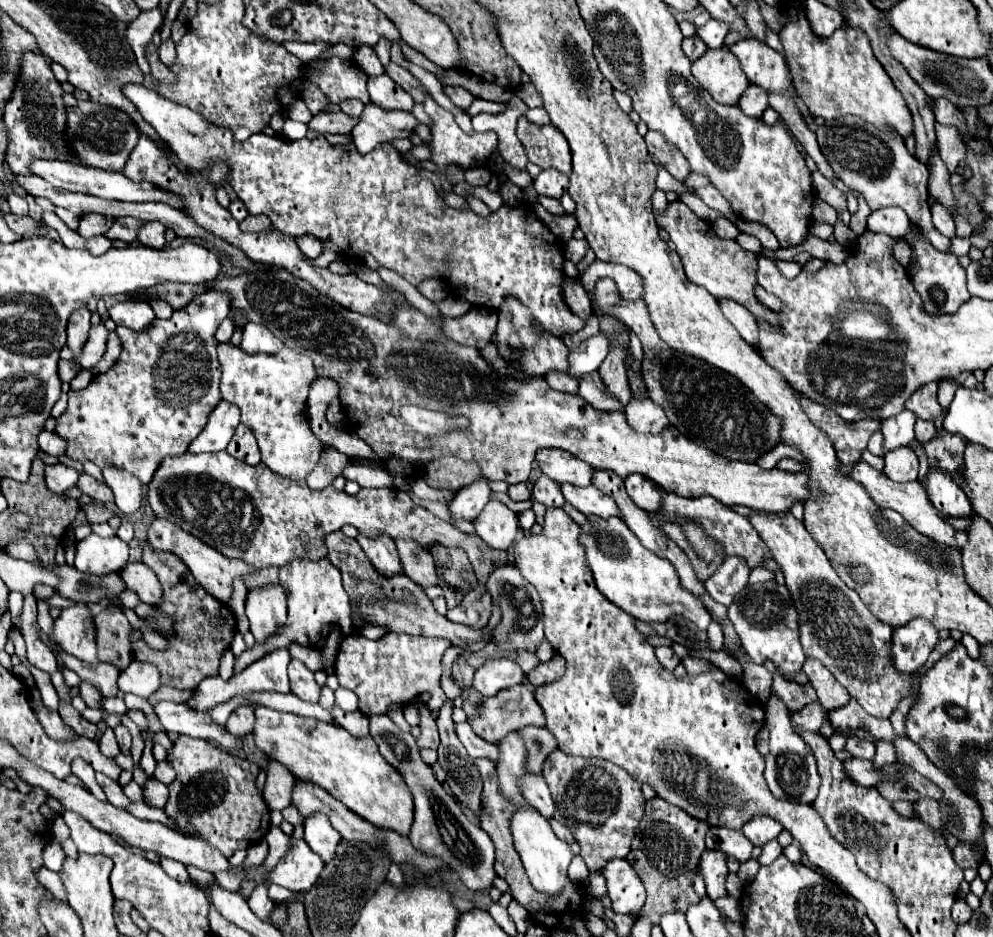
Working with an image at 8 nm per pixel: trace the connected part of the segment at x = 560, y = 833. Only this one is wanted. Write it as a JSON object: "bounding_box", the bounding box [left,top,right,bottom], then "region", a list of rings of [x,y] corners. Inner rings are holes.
{"bounding_box":[549,819,576,844],"region":[[[555,819],[549,820],[549,822],[552,827],[552,830],[554,831],[556,836],[558,836],[558,838],[560,838],[560,840],[562,840],[568,844],[572,844],[572,843],[576,842],[572,835],[572,832],[570,832],[570,830],[567,826],[564,826],[564,824],[558,822]]]}

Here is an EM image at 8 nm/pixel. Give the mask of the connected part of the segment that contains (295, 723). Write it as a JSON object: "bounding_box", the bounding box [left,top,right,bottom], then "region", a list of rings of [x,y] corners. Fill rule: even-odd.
{"bounding_box":[252,706,414,836],"region":[[[266,706],[256,708],[256,726],[252,734],[256,746],[270,760],[286,766],[296,778],[324,786],[324,790],[328,790],[348,810],[352,810],[366,822],[404,836],[408,834],[414,818],[412,798],[400,774],[396,774],[396,770],[392,770],[392,766],[382,760],[378,746],[370,736],[356,738],[342,726],[298,714],[278,712]]]}

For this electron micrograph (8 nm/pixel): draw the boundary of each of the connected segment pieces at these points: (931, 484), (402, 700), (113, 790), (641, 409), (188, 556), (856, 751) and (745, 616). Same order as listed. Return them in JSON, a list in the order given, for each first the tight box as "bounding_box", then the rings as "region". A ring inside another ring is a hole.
[{"bounding_box":[924,468,972,516],"region":[[[930,468],[924,480],[924,488],[932,504],[948,516],[970,516],[972,506],[964,496],[964,490],[940,468]]]},{"bounding_box":[334,632,450,716],"region":[[[352,632],[340,644],[334,670],[340,686],[356,692],[360,700],[360,712],[366,716],[386,714],[396,704],[408,706],[422,694],[430,694],[432,710],[438,710],[446,698],[440,686],[440,660],[446,648],[450,648],[450,642],[444,638],[386,632],[378,640],[368,640],[362,634]]]},{"bounding_box":[96,772,130,808],"region":[[[96,772],[96,782],[104,790],[104,794],[106,794],[106,798],[108,798],[110,804],[114,804],[118,808],[126,808],[130,804],[130,800],[124,796],[124,792],[122,792],[122,788],[120,788],[120,784],[116,780],[110,780],[108,776]]]},{"bounding_box":[624,398,668,432],"region":[[[632,398],[624,410],[624,414],[630,418],[632,426],[640,432],[660,432],[664,426],[668,426],[668,418],[662,406],[656,406],[650,398]]]},{"bounding_box":[146,518,256,602],"region":[[[154,518],[146,530],[146,542],[152,550],[158,550],[158,552],[172,552],[176,554],[186,566],[188,570],[192,572],[192,576],[196,578],[196,582],[208,592],[212,594],[214,598],[218,598],[220,602],[228,602],[230,594],[232,594],[232,580],[234,578],[242,578],[244,574],[252,574],[256,572],[256,568],[248,566],[246,562],[242,560],[230,560],[226,556],[222,556],[218,550],[210,548],[208,544],[204,544],[202,540],[198,540],[196,536],[184,532],[178,524],[170,522],[170,520],[164,520],[164,518]]]},{"bounding_box":[844,736,876,760],"region":[[[852,736],[852,738],[846,740],[844,750],[846,750],[850,756],[854,756],[854,758],[872,760],[875,755],[876,746],[874,742],[868,742],[868,740],[864,740],[864,738],[856,738],[856,736]]]},{"bounding_box":[728,580,806,682],"region":[[[768,580],[744,586],[744,590],[738,592],[734,602],[730,604],[728,614],[738,638],[742,640],[742,646],[756,664],[772,662],[788,682],[792,682],[794,674],[802,672],[806,654],[800,644],[798,612],[796,606],[792,604],[790,590],[784,584]]]}]

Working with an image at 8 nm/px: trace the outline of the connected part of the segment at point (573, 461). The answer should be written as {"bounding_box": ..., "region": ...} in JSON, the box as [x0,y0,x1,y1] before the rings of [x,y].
{"bounding_box":[536,448,594,486],"region":[[[544,448],[544,450],[538,450],[536,460],[540,462],[542,472],[560,484],[562,482],[570,482],[574,486],[590,486],[592,484],[594,468],[588,462],[568,454],[566,450]]]}

